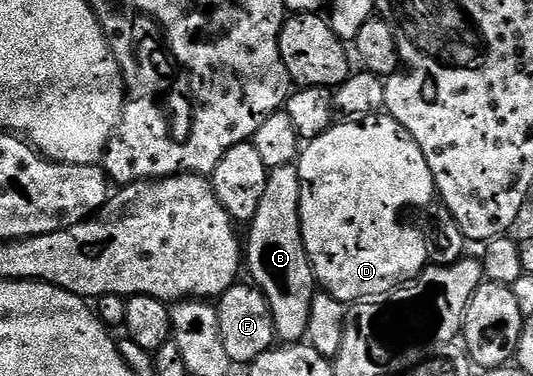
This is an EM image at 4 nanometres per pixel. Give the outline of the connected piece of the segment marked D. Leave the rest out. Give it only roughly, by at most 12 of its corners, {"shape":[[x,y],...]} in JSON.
{"shape":[[389,114],[297,161],[318,287],[348,306],[428,267],[399,215],[436,199]]}

